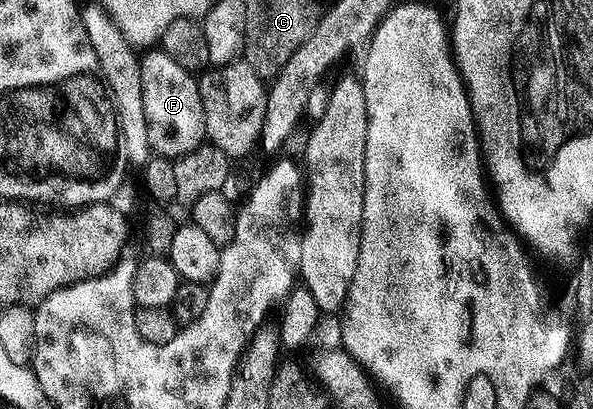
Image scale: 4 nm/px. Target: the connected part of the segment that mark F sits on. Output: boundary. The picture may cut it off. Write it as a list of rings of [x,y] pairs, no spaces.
[[[160,50],[146,51],[140,61],[143,114],[147,118],[150,149],[156,155],[176,158],[201,147],[206,135],[198,77],[183,70],[183,66],[176,64],[172,58],[167,58],[167,54]]]

